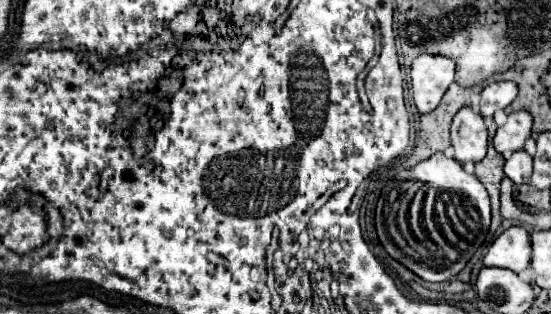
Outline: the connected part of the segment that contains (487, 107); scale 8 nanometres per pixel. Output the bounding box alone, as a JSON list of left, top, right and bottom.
[480,82,518,118]

